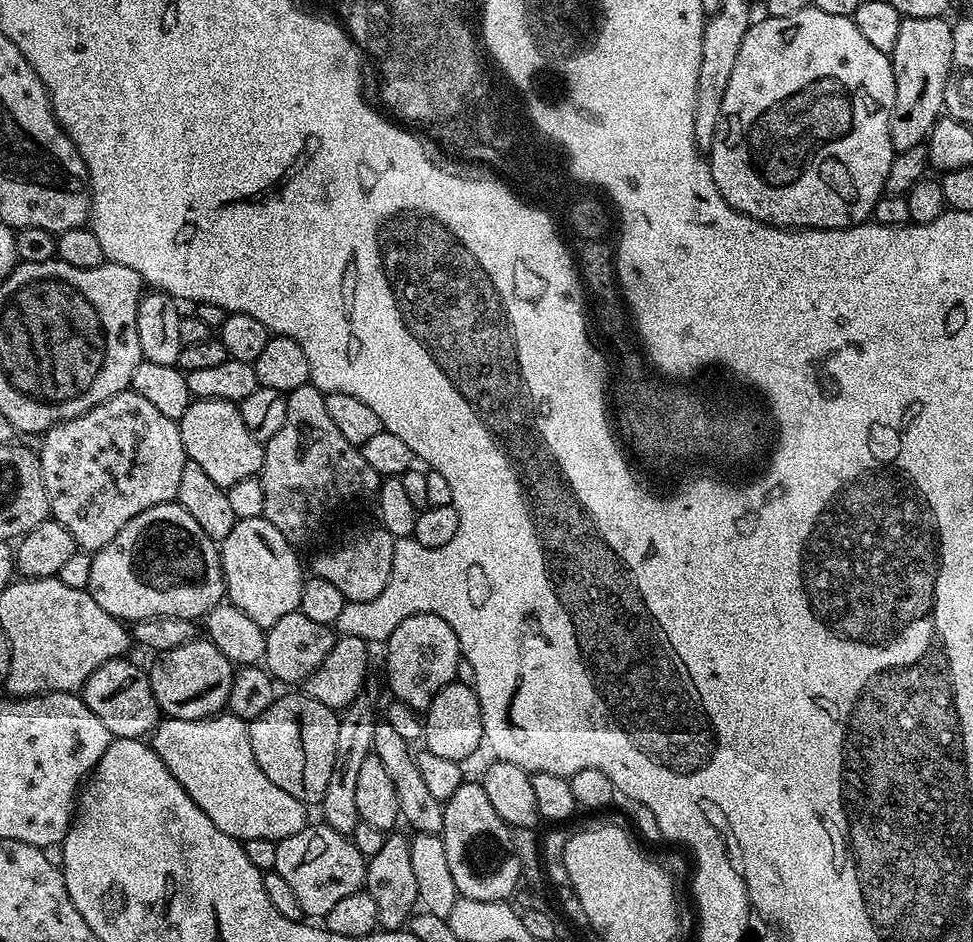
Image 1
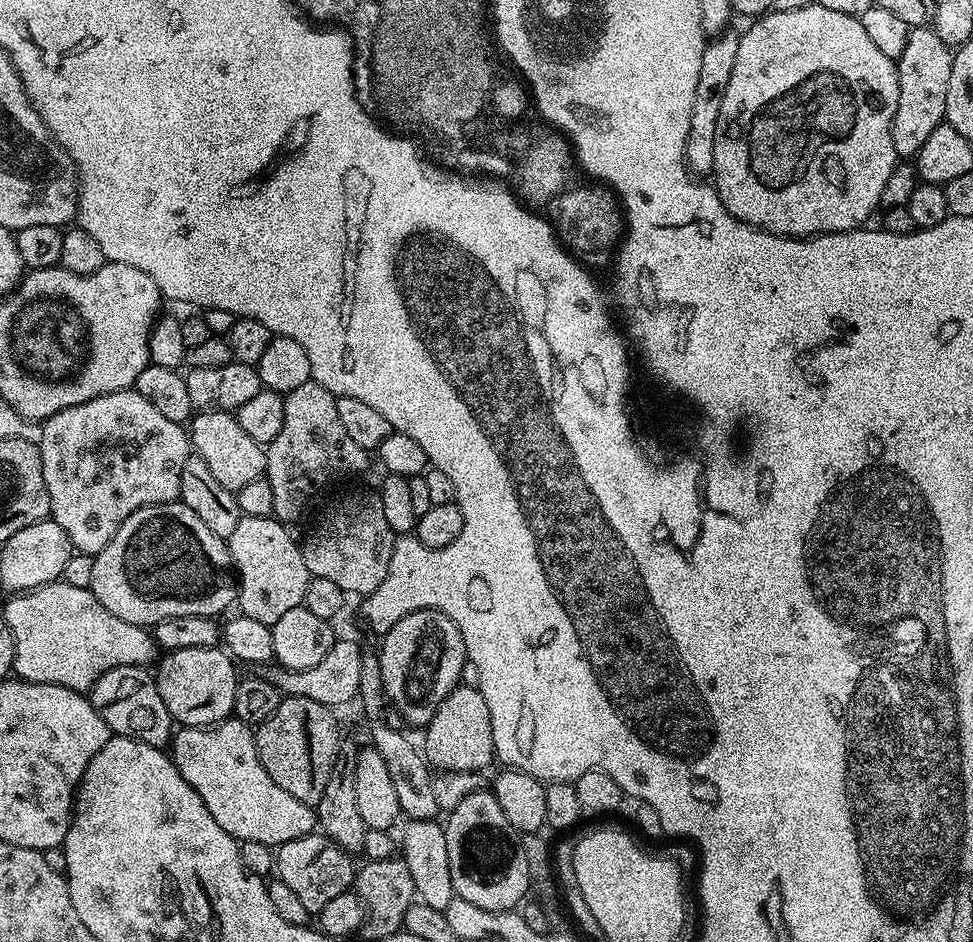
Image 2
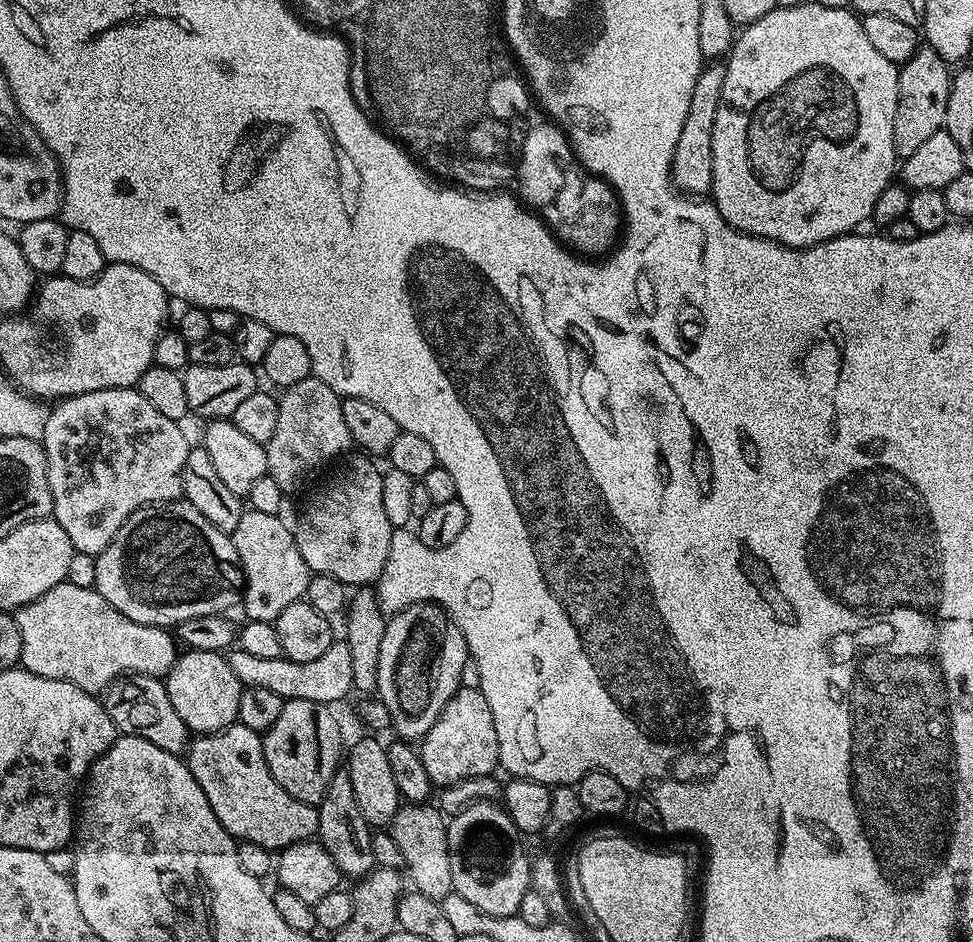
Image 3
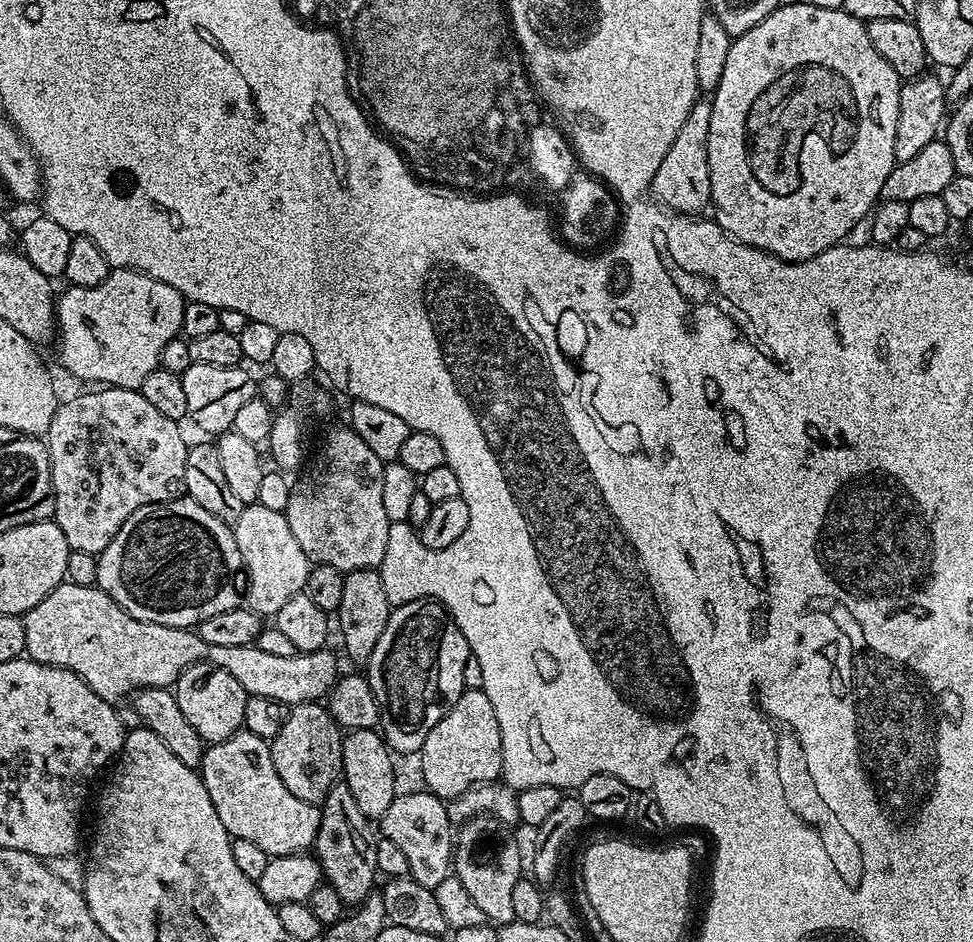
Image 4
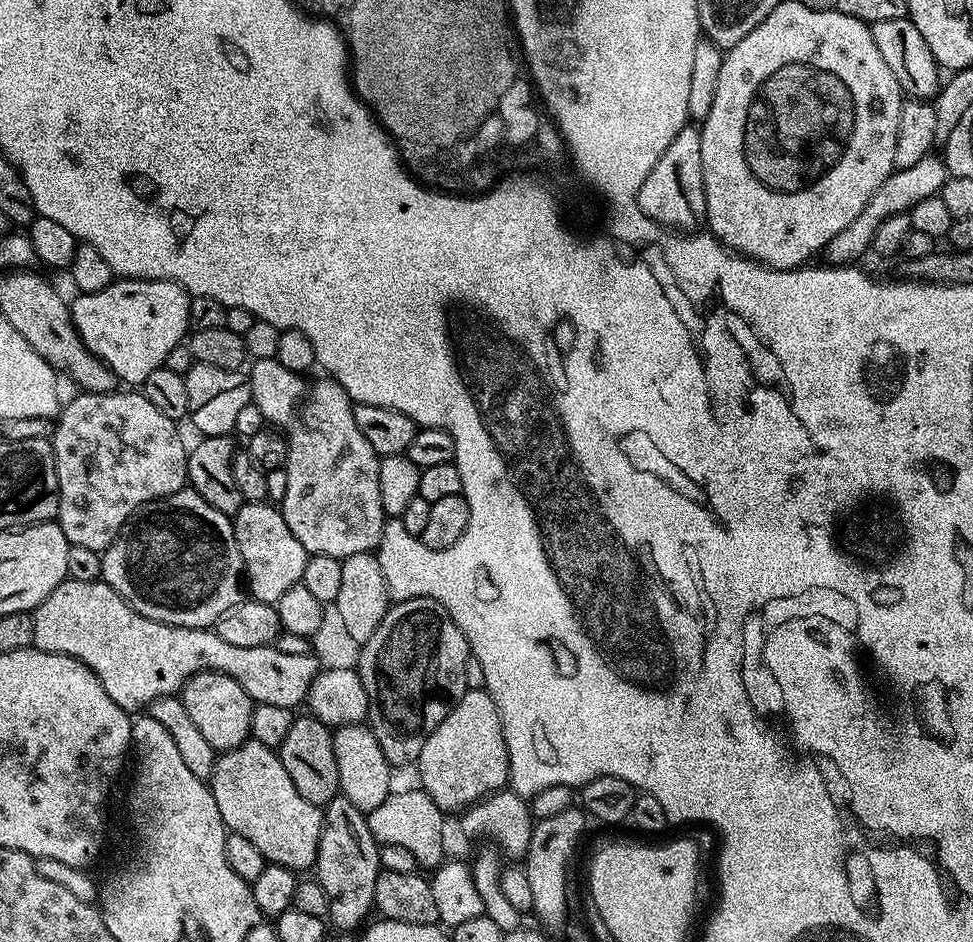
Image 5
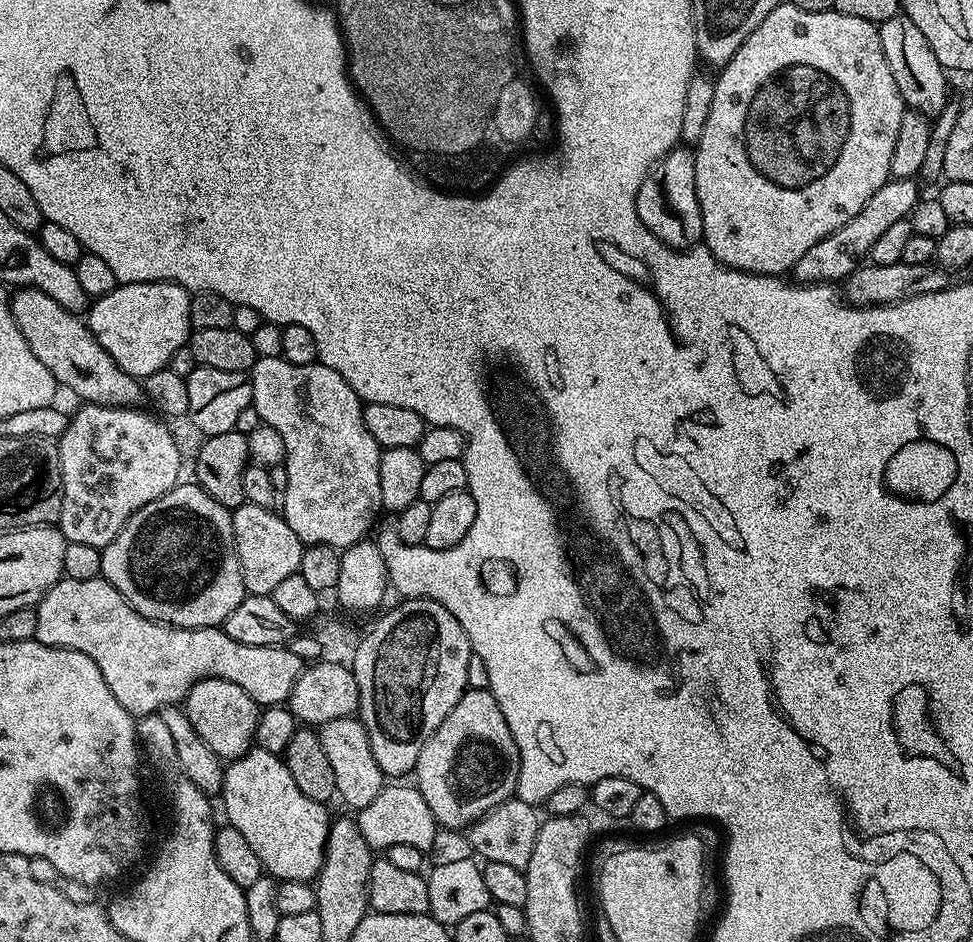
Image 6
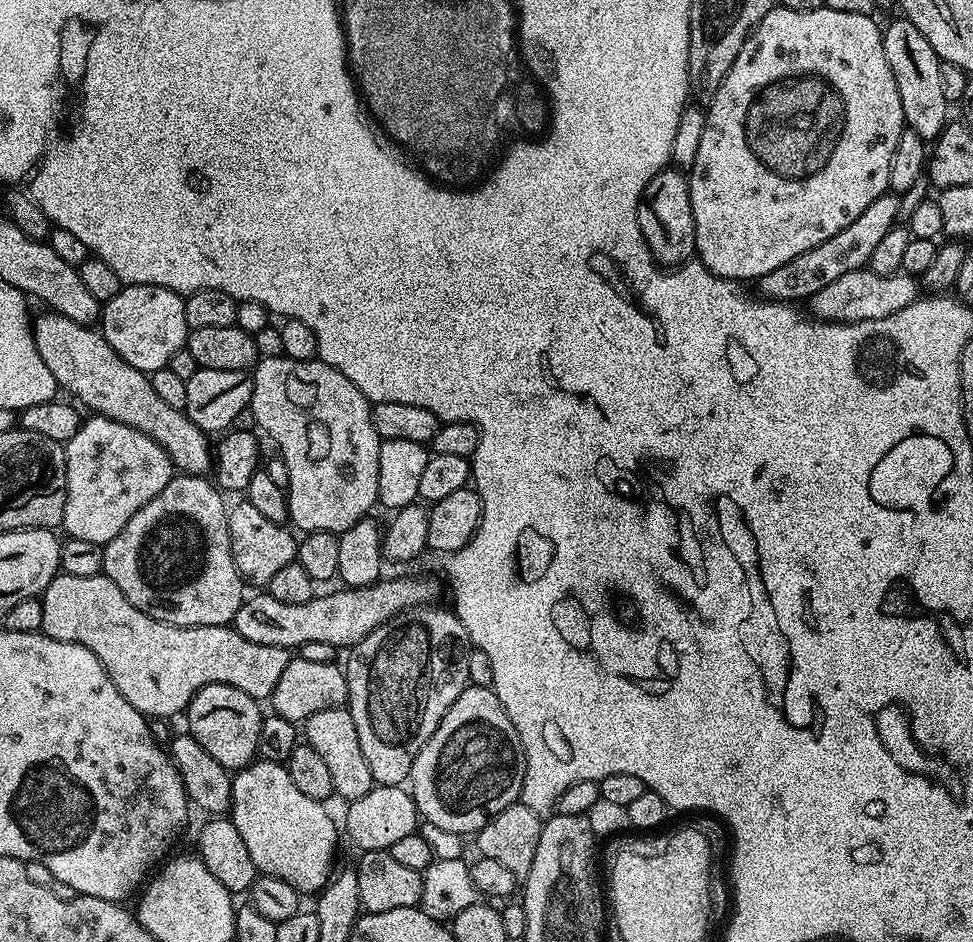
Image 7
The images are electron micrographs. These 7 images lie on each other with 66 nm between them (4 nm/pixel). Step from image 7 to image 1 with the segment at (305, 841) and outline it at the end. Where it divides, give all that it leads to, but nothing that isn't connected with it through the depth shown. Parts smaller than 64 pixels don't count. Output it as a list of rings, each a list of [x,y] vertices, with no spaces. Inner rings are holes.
[[[217,714],[206,720],[174,720],[161,719],[160,725],[150,737],[152,749],[166,762],[170,774],[178,778],[182,790],[194,798],[194,802],[226,834],[230,834],[238,841],[250,838],[270,838],[274,841],[290,838],[298,834],[309,823],[309,809],[298,798],[290,798],[286,790],[278,790],[266,774],[262,774],[262,766],[254,758],[254,750],[250,750],[249,721],[240,720],[231,714]]]

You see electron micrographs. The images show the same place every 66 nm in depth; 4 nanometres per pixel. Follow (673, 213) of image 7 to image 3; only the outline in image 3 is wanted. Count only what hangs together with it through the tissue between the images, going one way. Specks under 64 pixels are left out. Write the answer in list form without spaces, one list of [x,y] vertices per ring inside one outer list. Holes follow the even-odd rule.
[[[712,62],[701,67],[694,82],[694,94],[690,94],[690,110],[686,122],[682,122],[682,134],[674,148],[672,159],[672,183],[679,191],[700,198],[711,193],[714,174],[714,118],[718,118],[718,106],[722,106],[722,86],[726,78],[723,63]]]

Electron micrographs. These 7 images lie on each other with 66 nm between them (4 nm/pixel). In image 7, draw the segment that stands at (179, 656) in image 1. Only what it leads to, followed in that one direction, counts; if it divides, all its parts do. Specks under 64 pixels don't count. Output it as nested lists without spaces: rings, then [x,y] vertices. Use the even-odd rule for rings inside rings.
[[[207,684],[196,691],[196,697],[188,703],[187,731],[213,758],[229,770],[239,770],[253,763],[258,756],[258,730],[262,713],[261,705],[250,694],[225,684]]]

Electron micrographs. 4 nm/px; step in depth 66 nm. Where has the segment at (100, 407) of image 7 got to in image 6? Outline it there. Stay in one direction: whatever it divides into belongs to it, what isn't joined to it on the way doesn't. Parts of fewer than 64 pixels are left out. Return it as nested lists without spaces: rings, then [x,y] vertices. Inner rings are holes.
[[[37,288],[13,291],[10,299],[18,330],[22,330],[22,338],[26,338],[34,358],[38,358],[38,362],[42,362],[42,366],[50,370],[50,374],[61,389],[69,388],[77,396],[77,401],[85,404],[104,404],[108,408],[134,408],[141,403],[139,400],[145,399],[141,381],[135,376],[126,374],[126,370],[122,370],[122,366],[118,366],[118,362],[110,358],[110,354],[92,337],[92,331],[77,313],[58,306],[58,302],[50,298],[50,294],[42,294],[42,290]]]

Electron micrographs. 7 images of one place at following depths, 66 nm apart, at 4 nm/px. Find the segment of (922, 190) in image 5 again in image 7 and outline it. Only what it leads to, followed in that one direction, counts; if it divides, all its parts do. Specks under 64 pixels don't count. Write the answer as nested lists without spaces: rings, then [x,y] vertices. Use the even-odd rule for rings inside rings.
[[[885,194],[874,198],[846,230],[838,230],[834,238],[826,238],[826,242],[818,242],[814,250],[806,250],[798,254],[798,258],[790,258],[786,266],[778,266],[770,274],[761,276],[758,281],[760,287],[759,295],[769,300],[778,300],[781,302],[801,302],[807,301],[822,286],[830,286],[830,282],[842,278],[842,274],[850,274],[854,270],[865,267],[874,254],[875,248],[878,247],[878,241],[885,236],[891,228],[897,227],[898,224],[898,206],[900,205],[900,196],[896,194]]]

